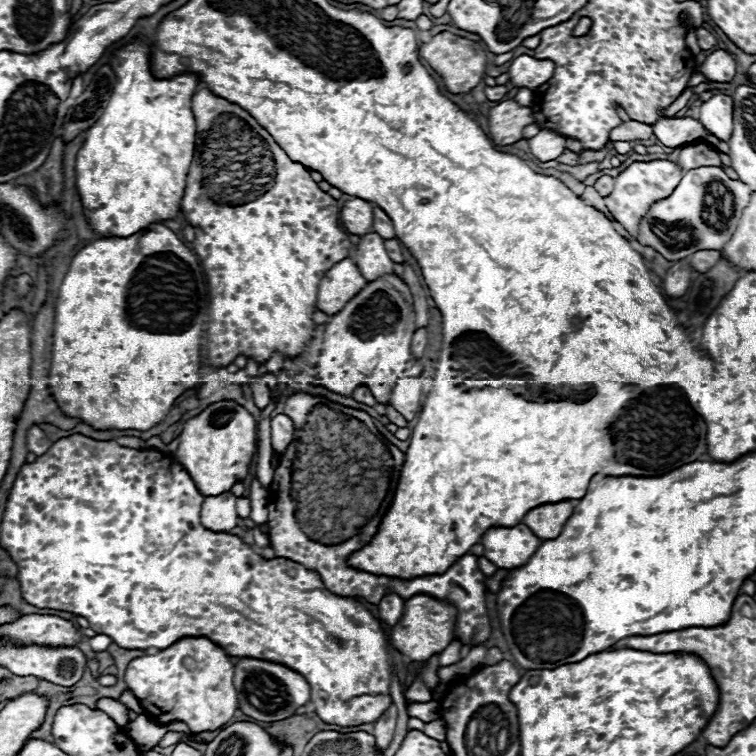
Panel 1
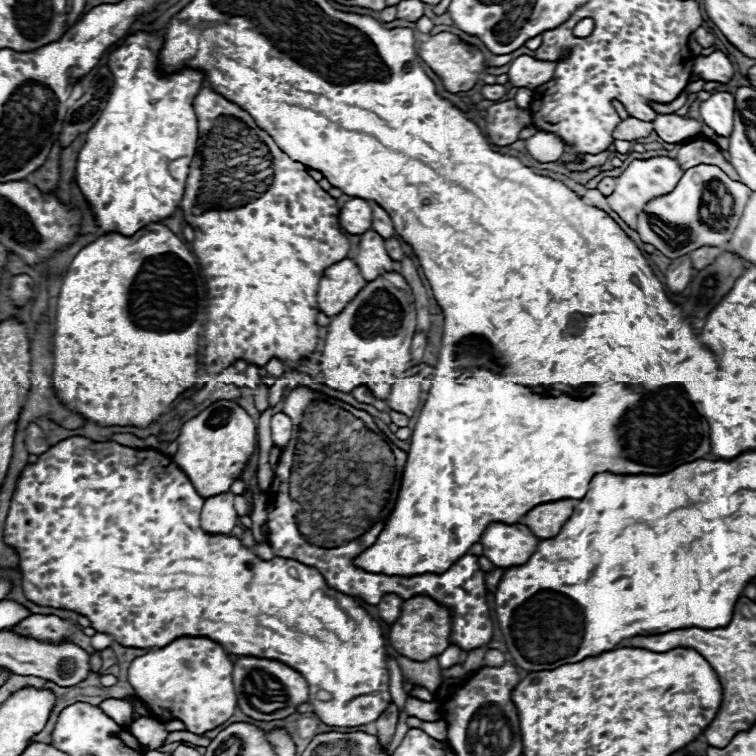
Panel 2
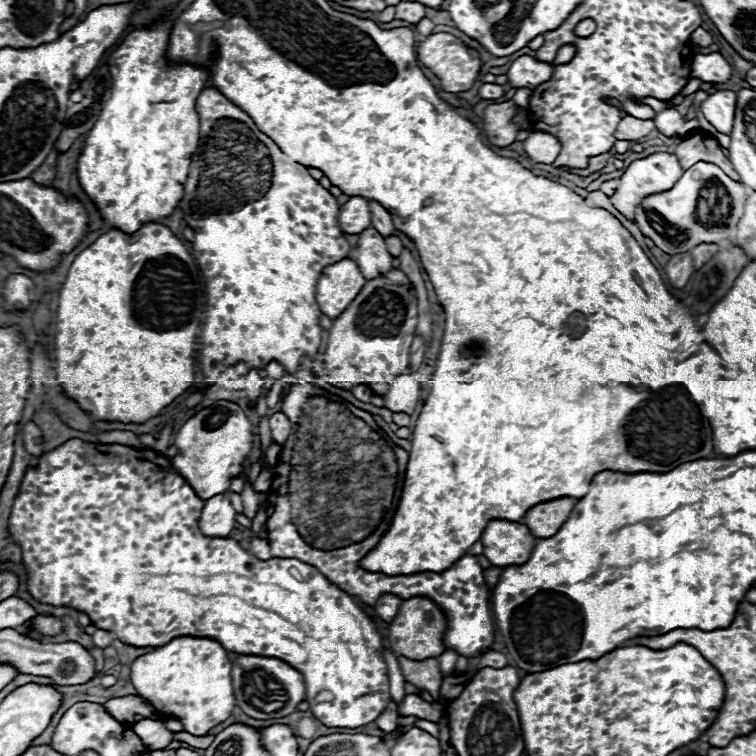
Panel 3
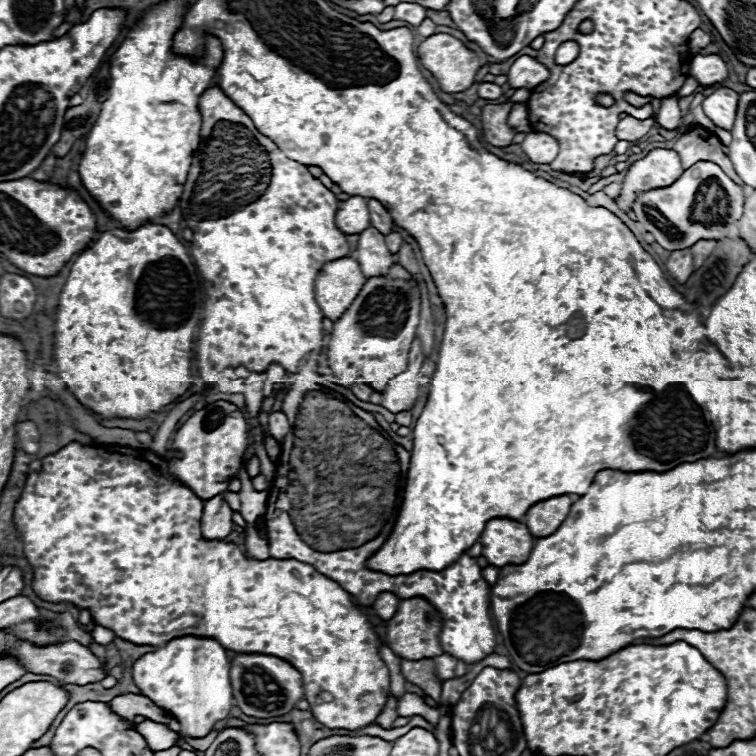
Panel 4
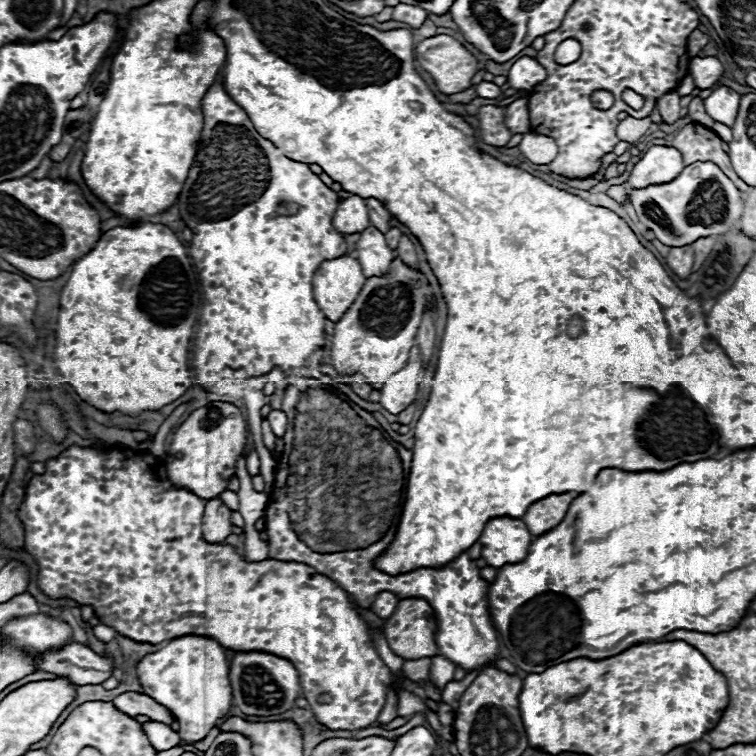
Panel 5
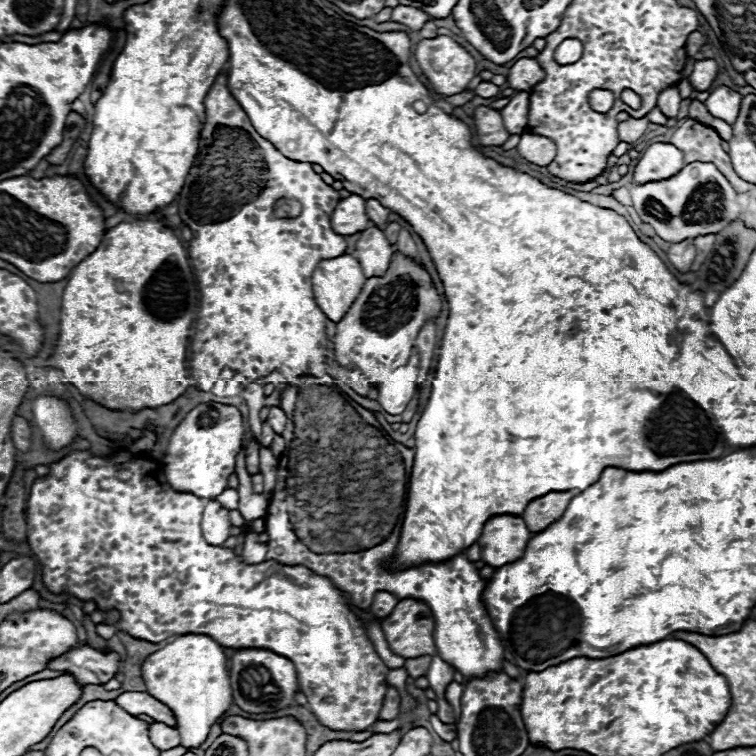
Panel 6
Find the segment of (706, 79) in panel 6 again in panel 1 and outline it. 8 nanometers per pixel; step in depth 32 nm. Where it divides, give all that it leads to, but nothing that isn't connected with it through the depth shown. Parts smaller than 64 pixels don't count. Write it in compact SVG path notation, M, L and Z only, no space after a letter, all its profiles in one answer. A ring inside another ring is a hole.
M716 50L702 64L696 64L696 72L704 74L710 82L730 82L736 74L736 62L724 50Z

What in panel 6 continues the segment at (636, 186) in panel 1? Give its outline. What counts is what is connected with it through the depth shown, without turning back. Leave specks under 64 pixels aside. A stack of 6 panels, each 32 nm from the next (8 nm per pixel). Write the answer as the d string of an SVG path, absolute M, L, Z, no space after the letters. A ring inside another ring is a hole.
M656 142L652 144L644 156L638 160L634 168L634 182L644 184L652 180L664 180L682 170L682 152L670 142Z

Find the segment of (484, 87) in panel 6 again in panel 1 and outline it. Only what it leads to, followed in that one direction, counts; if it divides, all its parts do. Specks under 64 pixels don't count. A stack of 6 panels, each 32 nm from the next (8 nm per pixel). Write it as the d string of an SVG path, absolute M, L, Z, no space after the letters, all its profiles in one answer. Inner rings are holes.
M497 85L495 87L486 86L484 89L487 99L493 102L500 102L507 92L508 88L505 85Z

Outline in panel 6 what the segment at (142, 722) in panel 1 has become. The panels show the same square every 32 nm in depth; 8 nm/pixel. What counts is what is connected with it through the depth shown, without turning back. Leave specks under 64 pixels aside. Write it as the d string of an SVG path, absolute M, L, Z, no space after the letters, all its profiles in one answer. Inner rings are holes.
M162 722L150 724L150 740L158 750L170 750L180 746L180 734L174 726L166 726Z

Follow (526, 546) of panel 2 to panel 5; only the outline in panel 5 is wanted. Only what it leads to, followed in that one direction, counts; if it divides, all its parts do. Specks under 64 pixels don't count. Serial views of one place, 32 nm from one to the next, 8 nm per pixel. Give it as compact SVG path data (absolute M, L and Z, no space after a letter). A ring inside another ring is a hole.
M510 516L490 518L478 538L482 558L494 568L524 560L532 540L534 536L528 532L526 524L520 518Z

